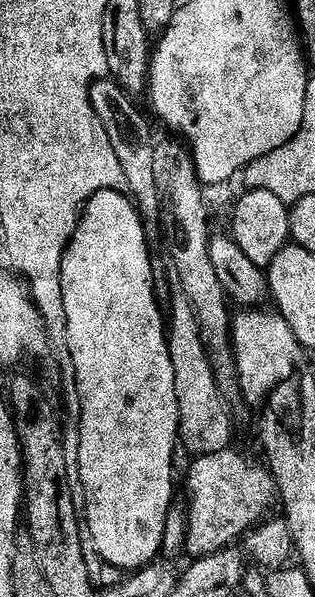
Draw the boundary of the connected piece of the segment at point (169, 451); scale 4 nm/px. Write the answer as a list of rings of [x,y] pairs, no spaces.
[[[100,191],[85,204],[81,219],[77,223],[74,235],[67,245],[62,259],[63,302],[67,309],[67,337],[70,341],[72,360],[75,363],[75,377],[79,389],[79,401],[82,402],[82,419],[79,428],[79,466],[80,476],[87,499],[87,521],[90,523],[95,546],[101,559],[110,568],[118,567],[122,573],[134,573],[148,566],[161,555],[161,542],[165,536],[165,526],[169,511],[175,505],[173,499],[173,458],[179,452],[181,418],[179,401],[175,397],[175,365],[171,365],[167,319],[161,316],[159,298],[153,278],[154,256],[149,256],[151,243],[145,236],[145,225],[137,210],[137,204],[128,194],[120,191]]]

